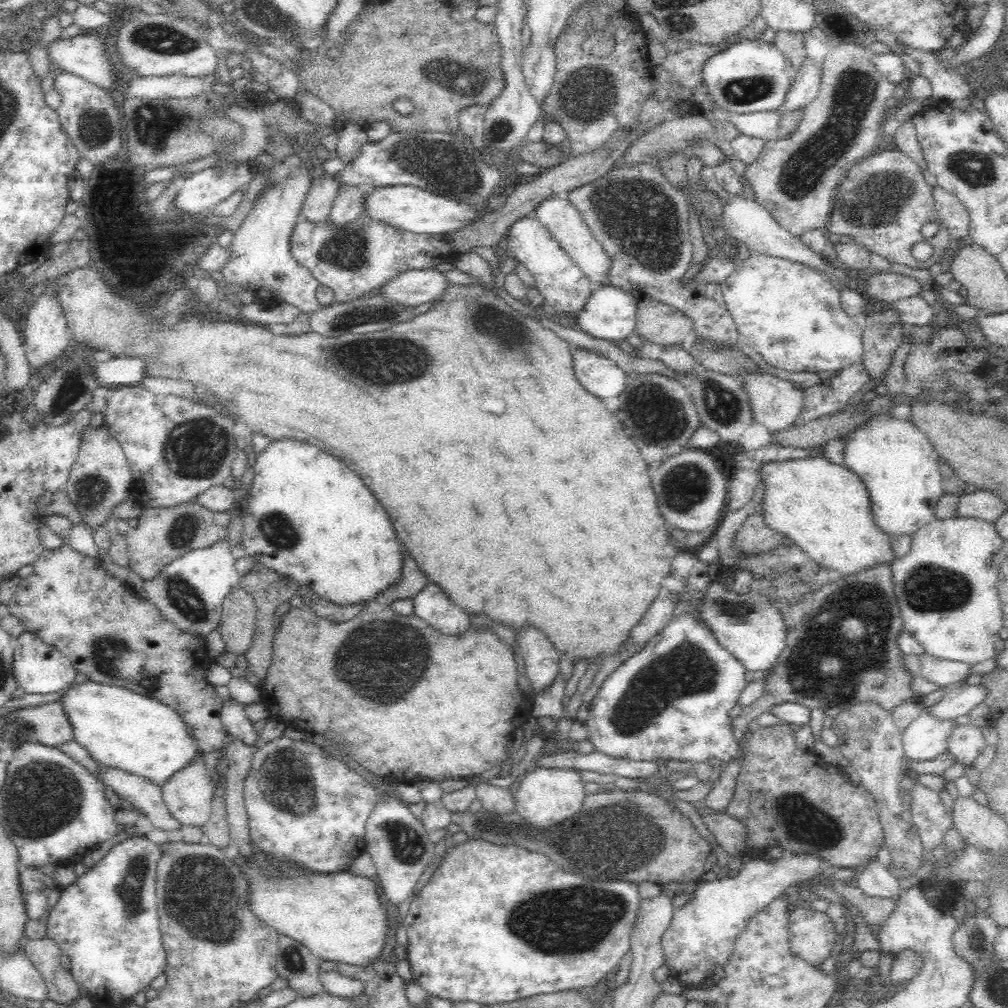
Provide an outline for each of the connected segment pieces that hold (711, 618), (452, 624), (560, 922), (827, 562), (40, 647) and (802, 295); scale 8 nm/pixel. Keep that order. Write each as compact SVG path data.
M710 584L707 598L703 600L704 619L712 624L712 631L728 651L740 659L747 670L768 673L778 663L782 650L787 646L789 630L784 612L770 598L760 595L737 594Z
M428 583L414 598L416 616L436 631L448 636L471 634L472 622L464 609L458 608L434 583Z
M472 839L470 842L453 848L432 875L430 882L425 884L419 894L409 905L403 928L407 932L409 945L407 960L411 966L412 980L420 988L434 998L445 998L454 1003L462 1001L481 1002L495 1005L498 1003L518 1001L534 995L550 994L560 991L571 991L581 987L595 986L608 972L615 972L624 954L631 951L631 932L641 903L637 883L625 880L592 880L588 877L572 874L560 868L542 852L526 850L524 846L503 846L484 839Z
M813 455L803 459L789 459L783 463L776 461L764 464L760 472L765 474L767 484L767 495L760 510L765 514L766 524L783 532L788 536L789 543L800 547L820 566L829 568L833 575L843 577L880 565L891 566L898 559L892 550L896 536L876 522L866 483L848 467L831 463L823 456Z
M24 632L18 637L11 638L13 647L13 676L18 687L23 688L29 694L50 694L62 690L68 690L75 685L78 669L74 663L55 647L45 644L34 633Z
M752 253L748 258L738 258L738 260L734 262L732 273L720 283L720 287L723 290L723 299L725 300L728 312L732 315L744 341L754 348L756 352L760 353L760 356L762 356L766 364L770 364L770 366L774 366L774 368L788 370L788 372L818 373L825 370L837 371L863 360L864 343L862 326L860 326L856 320L853 320L852 317L846 313L846 310L842 308L842 303L840 303L840 289L834 287L820 272L813 270L810 266L805 266L801 262L792 262L791 259L780 258L776 255Z

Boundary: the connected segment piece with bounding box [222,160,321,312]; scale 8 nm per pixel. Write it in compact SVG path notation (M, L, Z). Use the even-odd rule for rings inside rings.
M302 160L286 180L273 181L261 190L242 228L234 235L231 247L235 257L222 269L228 284L243 284L245 288L255 291L259 299L288 301L306 312L314 312L321 305L317 299L319 281L310 269L295 259L291 251L291 236L302 217L304 202L316 172Z

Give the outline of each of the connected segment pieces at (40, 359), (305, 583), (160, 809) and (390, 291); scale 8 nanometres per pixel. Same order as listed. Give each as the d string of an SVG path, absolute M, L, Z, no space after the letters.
M43 293L39 296L40 301L35 304L35 308L27 309L27 325L22 334L33 372L40 372L42 368L50 366L60 356L64 356L70 342L64 318L56 306L56 301L43 296Z
M286 439L284 442L271 441L259 455L256 454L254 466L253 485L242 512L241 545L246 556L292 581L301 591L310 590L341 609L378 601L403 581L407 553L391 518L344 461L328 456L320 448Z
M107 766L107 782L110 783L111 787L124 799L131 802L131 806L139 816L144 816L150 820L155 828L166 831L168 834L177 836L178 830L184 825L180 822L169 809L166 801L163 797L163 790L160 786L153 785L150 781L145 778L137 777L134 774L125 773L122 770L110 768Z
M425 269L412 270L396 278L394 282L382 287L382 292L400 304L418 306L424 302L436 301L441 298L454 284L448 280L446 272Z

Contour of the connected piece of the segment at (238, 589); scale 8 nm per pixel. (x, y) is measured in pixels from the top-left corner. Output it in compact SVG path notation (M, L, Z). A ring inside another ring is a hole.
M239 584L225 593L223 621L220 626L225 650L233 656L246 656L254 646L255 604L253 596Z

